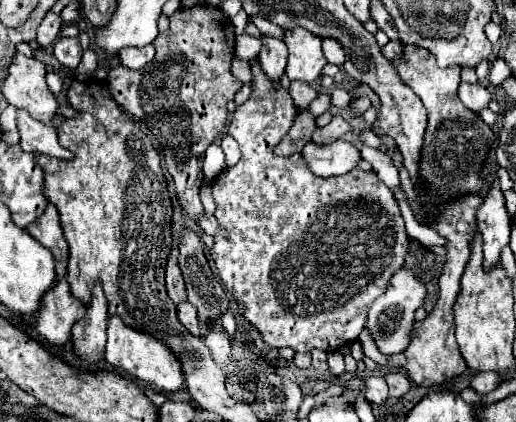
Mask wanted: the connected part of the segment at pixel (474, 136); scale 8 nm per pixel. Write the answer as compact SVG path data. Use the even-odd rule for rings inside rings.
M405 46L403 60L393 60L401 80L421 98L429 112L429 130L425 134L425 146L421 152L421 178L435 200L455 198L465 192L479 192L483 188L481 168L487 160L491 146L495 144L495 134L491 128L457 98L459 86L459 66L439 68L433 54L419 46Z

